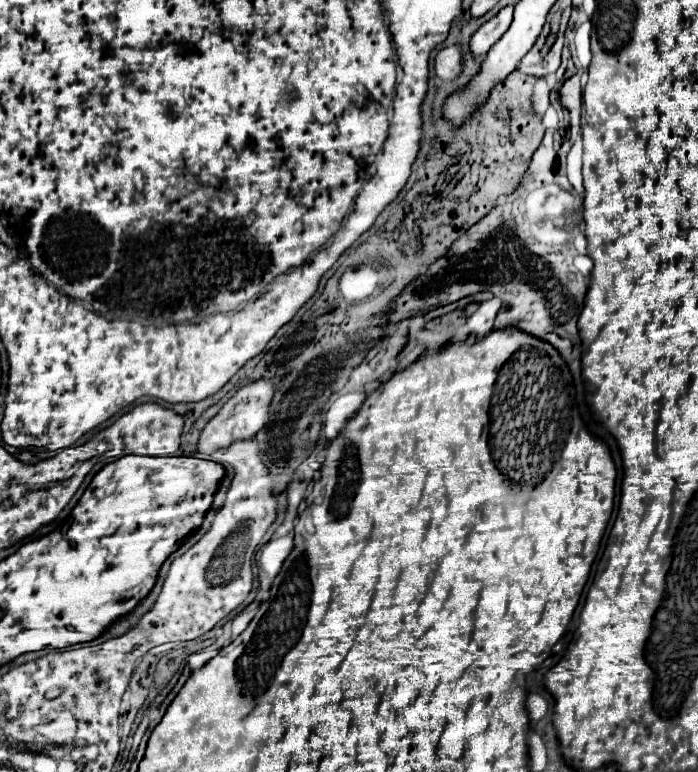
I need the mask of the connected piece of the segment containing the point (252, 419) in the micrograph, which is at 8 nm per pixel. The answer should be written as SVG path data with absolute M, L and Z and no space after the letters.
M258 380L252 384L246 384L244 388L240 388L224 406L222 410L204 426L204 430L200 432L200 440L196 446L194 456L196 458L208 458L210 454L214 454L220 448L228 448L232 442L236 440L252 440L254 434L268 424L268 406L272 400L274 388L270 382L266 380Z

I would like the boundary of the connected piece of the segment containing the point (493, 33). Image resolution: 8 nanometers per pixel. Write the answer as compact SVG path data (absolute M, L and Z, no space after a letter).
M506 6L502 8L492 20L488 20L486 24L482 24L470 38L470 52L474 58L484 56L492 44L496 44L500 40L500 36L508 30L510 22L512 22L512 10L514 6Z

